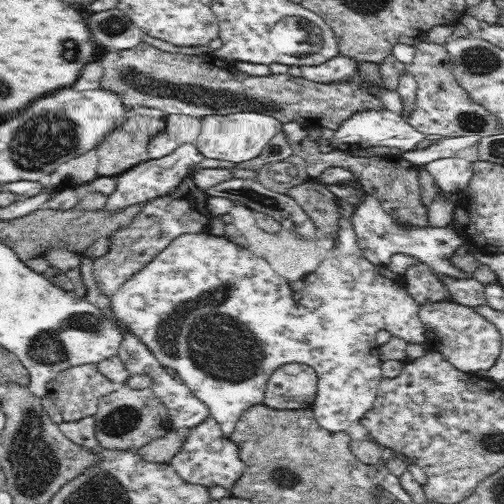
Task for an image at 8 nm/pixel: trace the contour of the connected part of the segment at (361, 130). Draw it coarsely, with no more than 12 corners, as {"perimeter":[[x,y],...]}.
{"perimeter":[[386,109],[355,112],[334,131],[336,148],[412,151],[426,135]]}

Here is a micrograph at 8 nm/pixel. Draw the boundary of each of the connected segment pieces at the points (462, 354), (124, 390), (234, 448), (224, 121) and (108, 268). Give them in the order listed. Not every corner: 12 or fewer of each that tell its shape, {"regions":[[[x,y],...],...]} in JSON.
{"regions":[[[446,300],[419,312],[428,350],[476,374],[501,337],[470,307]],[[124,384],[98,401],[106,450],[135,451],[172,430],[151,388]],[[208,416],[170,464],[186,482],[231,490],[239,447]],[[259,111],[201,117],[201,156],[259,157],[282,123]],[[187,175],[146,202],[93,260],[93,280],[117,297],[182,234],[208,233],[207,192]]]}

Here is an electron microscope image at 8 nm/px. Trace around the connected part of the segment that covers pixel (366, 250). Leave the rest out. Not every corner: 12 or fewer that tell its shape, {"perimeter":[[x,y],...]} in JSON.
{"perimeter":[[368,193],[352,214],[358,245],[372,264],[410,254],[436,274],[468,280],[452,264],[461,232],[397,226]]}

